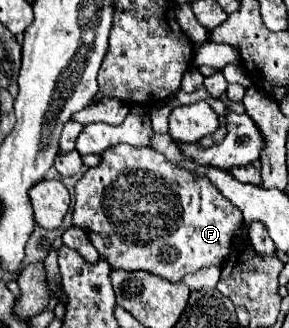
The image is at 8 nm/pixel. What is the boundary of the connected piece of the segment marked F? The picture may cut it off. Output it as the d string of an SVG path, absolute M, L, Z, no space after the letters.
M117 145L101 153L101 163L89 169L75 185L73 227L79 227L89 237L91 245L111 265L123 271L149 271L169 281L181 281L187 273L201 267L221 267L231 251L231 239L243 225L241 211L217 191L217 187L179 163L169 161L155 149Z

